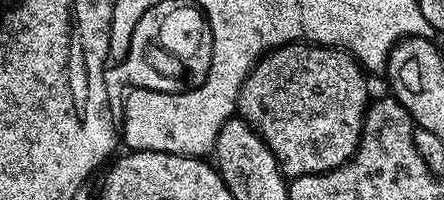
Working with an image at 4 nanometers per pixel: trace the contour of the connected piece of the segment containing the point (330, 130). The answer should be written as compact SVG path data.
M317 44L278 46L254 63L238 94L236 110L268 144L287 179L293 180L305 174L323 174L344 165L356 152L362 138L366 107L372 98L366 87L366 78L367 71L345 49Z

